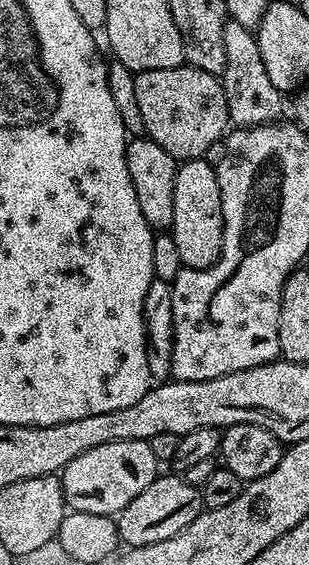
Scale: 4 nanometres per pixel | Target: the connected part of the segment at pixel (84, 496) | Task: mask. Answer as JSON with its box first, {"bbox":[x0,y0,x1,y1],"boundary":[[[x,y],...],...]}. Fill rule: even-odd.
{"bbox":[61,440,161,516],"boundary":[[[121,440],[120,442],[110,442],[101,444],[97,448],[89,448],[89,452],[81,452],[61,472],[63,484],[63,500],[71,510],[77,512],[97,512],[98,514],[109,514],[117,516],[133,500],[133,496],[141,496],[149,484],[160,473],[161,463],[153,456],[153,448],[150,442],[141,440]]]}

